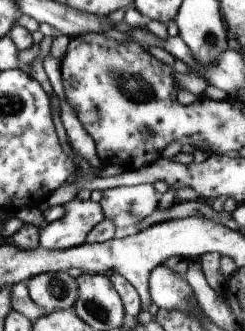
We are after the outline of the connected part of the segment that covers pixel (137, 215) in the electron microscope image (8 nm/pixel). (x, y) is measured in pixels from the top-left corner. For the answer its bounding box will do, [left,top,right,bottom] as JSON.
[100,183,160,237]

